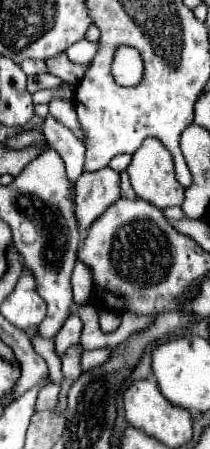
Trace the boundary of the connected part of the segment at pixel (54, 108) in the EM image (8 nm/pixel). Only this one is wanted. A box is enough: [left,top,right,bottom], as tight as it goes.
[49,99,81,137]

